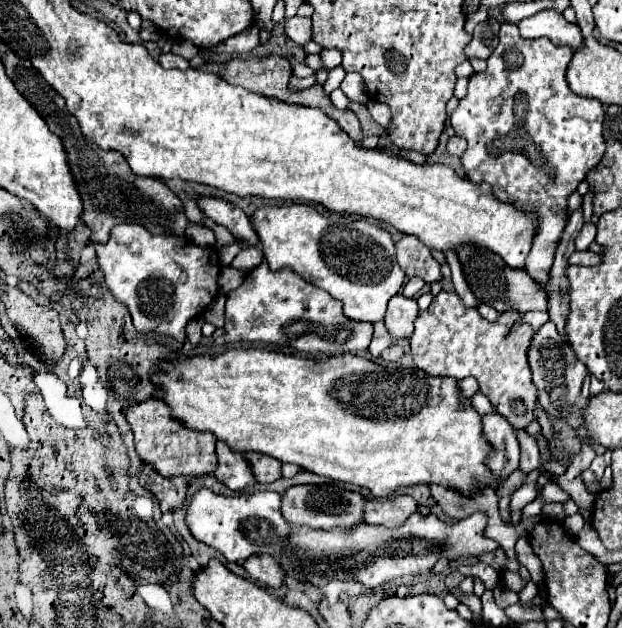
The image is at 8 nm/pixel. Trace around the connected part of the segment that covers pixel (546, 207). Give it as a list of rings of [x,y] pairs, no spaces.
[[[502,23],[500,43],[494,53],[486,59],[488,67],[482,73],[474,73],[468,83],[468,93],[460,99],[458,109],[450,117],[450,125],[458,137],[468,141],[468,165],[464,165],[466,175],[480,183],[492,185],[492,193],[506,203],[514,203],[520,211],[540,213],[540,227],[532,241],[532,251],[526,257],[528,275],[540,285],[546,283],[548,271],[554,261],[556,243],[568,221],[566,199],[576,191],[578,183],[586,173],[602,159],[606,151],[606,139],[602,135],[606,105],[592,97],[580,97],[570,91],[566,83],[566,67],[572,59],[570,47],[560,47],[549,43],[546,37],[524,39],[518,35],[518,27],[512,23]]]

